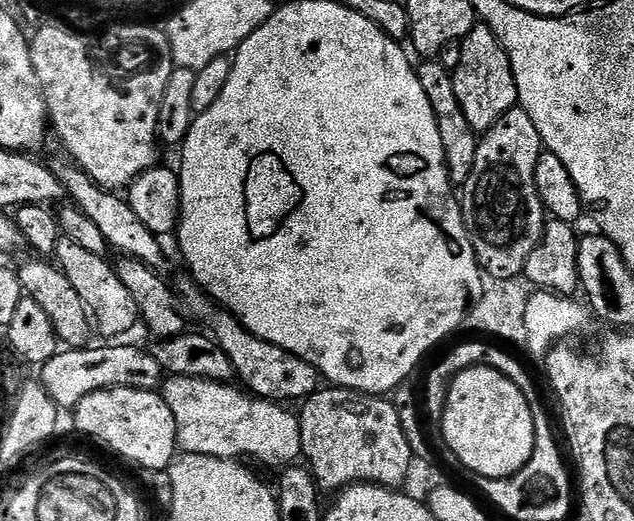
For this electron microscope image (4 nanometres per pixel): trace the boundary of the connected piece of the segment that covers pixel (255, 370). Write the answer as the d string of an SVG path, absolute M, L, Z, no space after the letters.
M189 283L185 293L183 292L183 301L190 310L193 308L195 312L202 313L205 317L210 316L209 325L213 328L211 330L213 340L219 343L219 347L223 347L223 351L227 351L227 359L231 359L231 363L237 371L237 377L239 381L242 381L240 384L252 396L260 397L263 401L278 403L297 401L296 403L301 403L312 393L317 392L319 374L315 367L311 367L303 359L296 357L294 353L288 353L259 339L250 329L245 328L232 313L228 311L213 313L214 306L211 304L210 298L196 284Z

